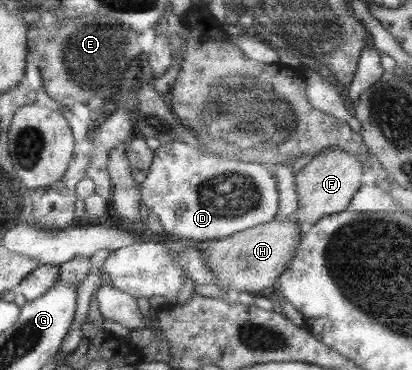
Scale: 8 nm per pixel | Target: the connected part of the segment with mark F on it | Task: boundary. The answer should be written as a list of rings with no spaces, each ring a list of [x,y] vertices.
[[[332,146],[299,164],[297,174],[293,176],[293,183],[299,203],[294,216],[300,231],[306,231],[323,216],[330,216],[347,209],[351,196],[357,192],[361,184],[361,176],[365,170],[365,166],[362,166],[355,156]]]

